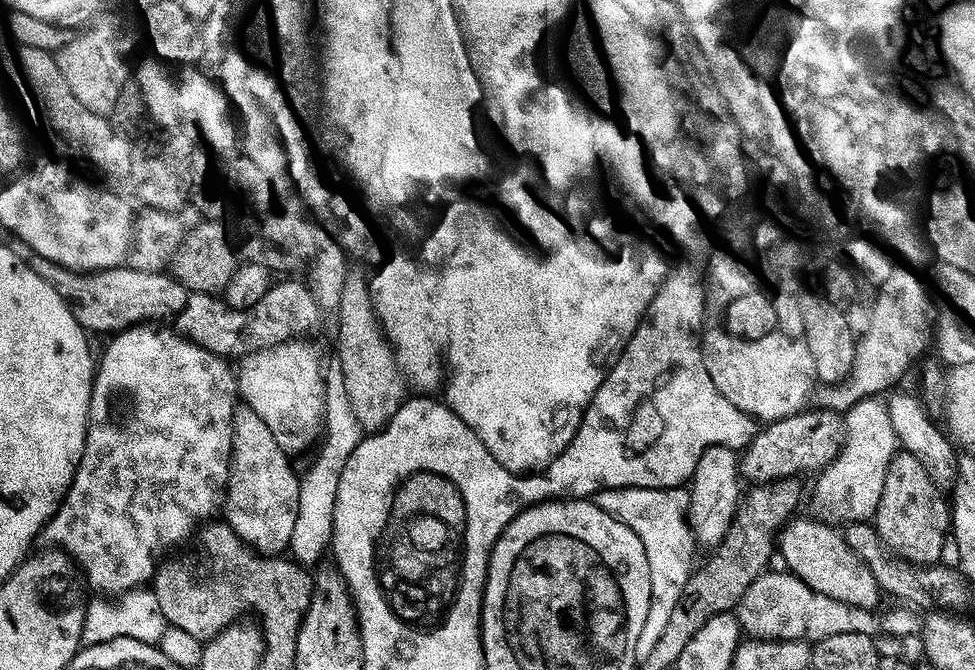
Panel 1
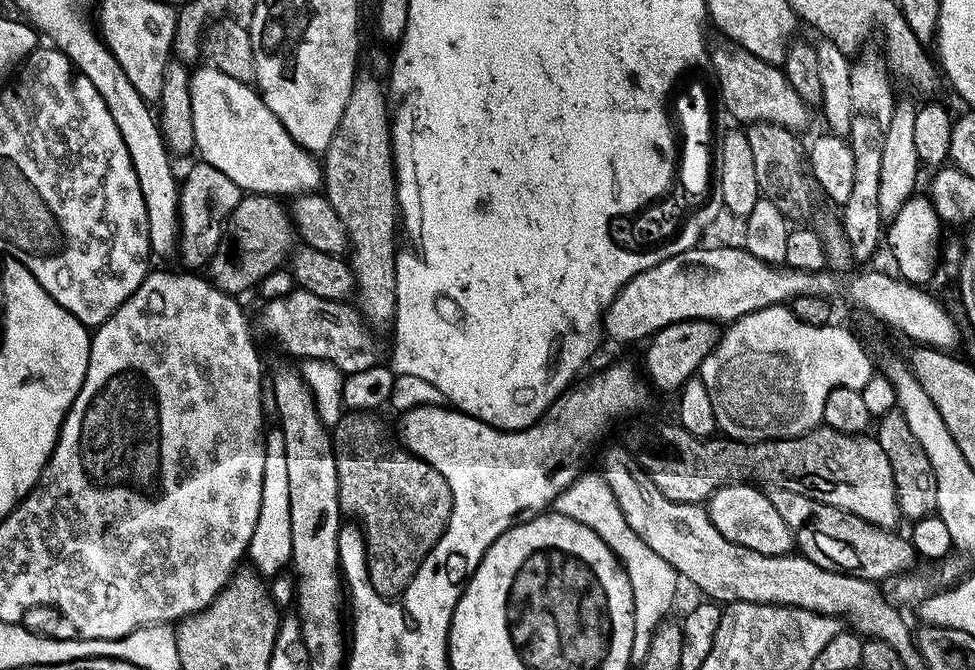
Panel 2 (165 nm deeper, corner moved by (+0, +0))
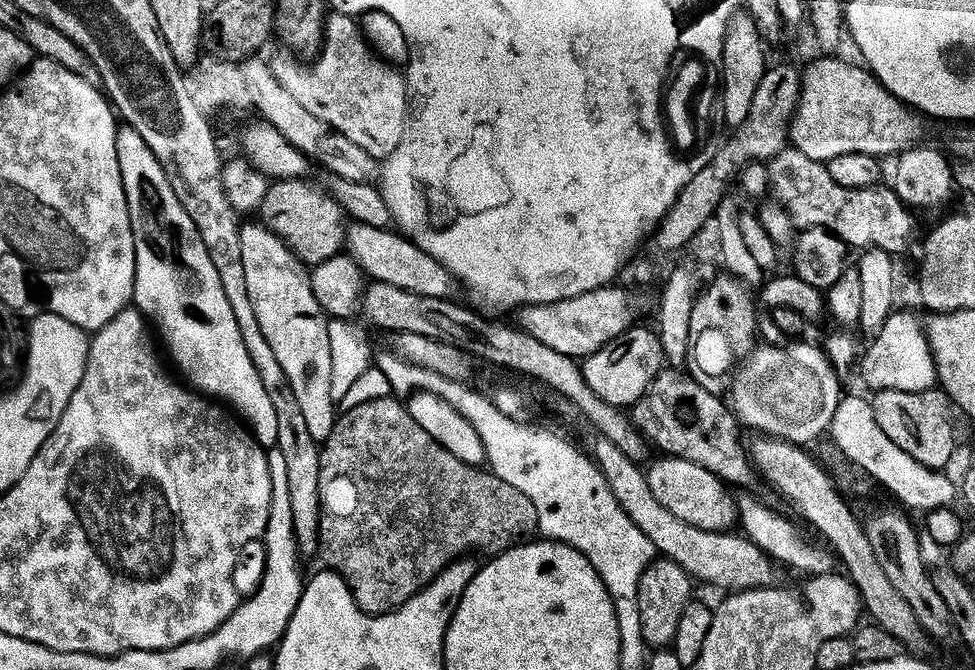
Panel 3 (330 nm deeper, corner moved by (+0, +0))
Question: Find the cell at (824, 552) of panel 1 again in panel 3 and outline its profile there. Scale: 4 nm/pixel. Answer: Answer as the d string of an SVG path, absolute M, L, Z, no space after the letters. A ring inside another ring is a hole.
M665 455L664 460L656 460L646 468L650 494L654 494L656 501L674 518L682 518L682 522L690 522L690 526L698 526L702 530L711 532L726 532L738 520L738 504L727 492L729 489L710 470L698 466L694 462L686 462L677 456Z

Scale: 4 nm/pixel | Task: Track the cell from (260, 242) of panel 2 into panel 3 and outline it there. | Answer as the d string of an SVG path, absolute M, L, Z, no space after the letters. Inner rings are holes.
M308 178L273 179L258 209L259 219L264 227L269 228L306 266L326 262L346 244L346 213L343 204L310 181Z

